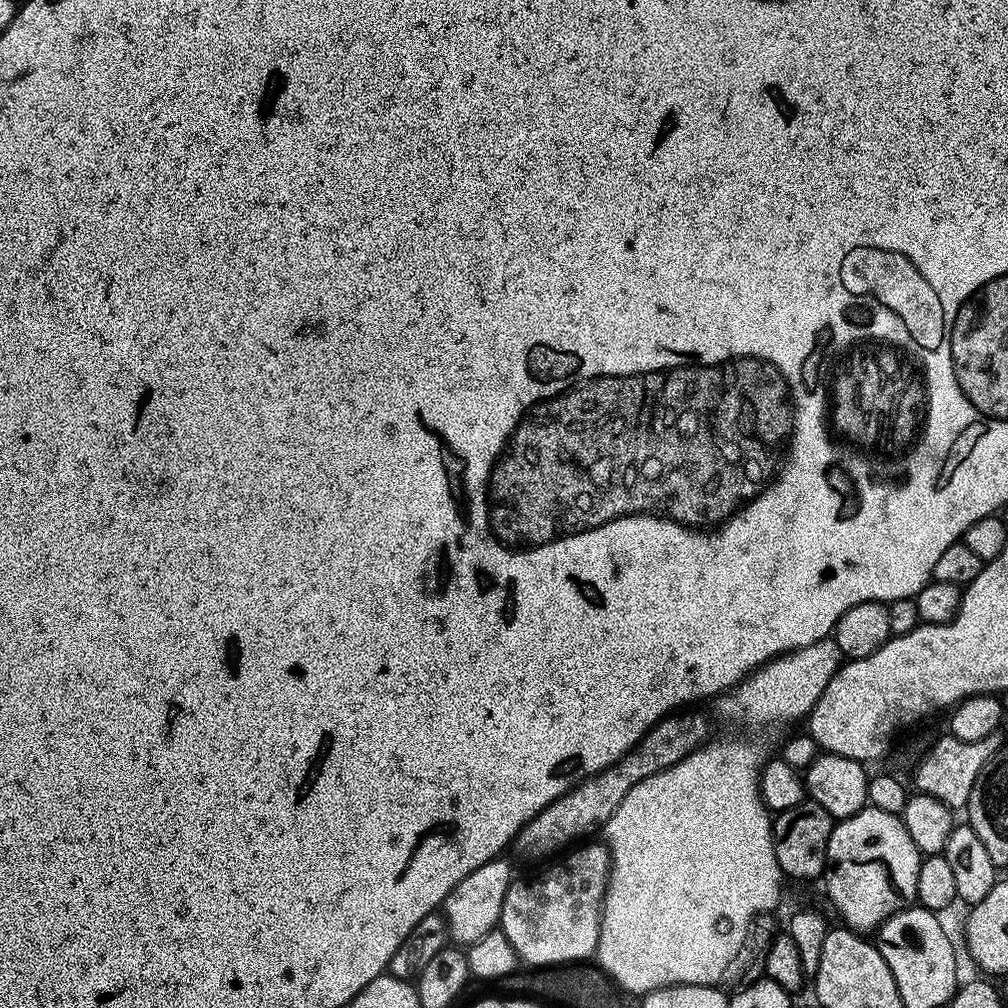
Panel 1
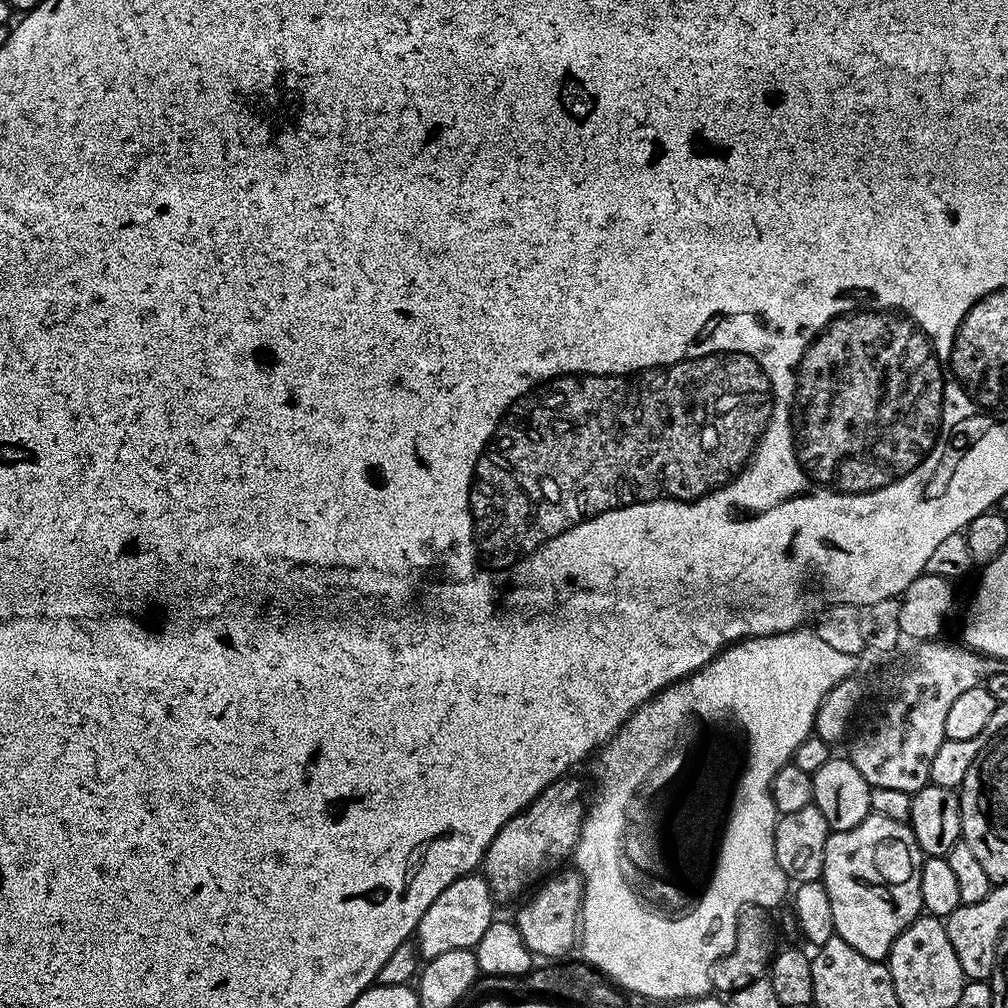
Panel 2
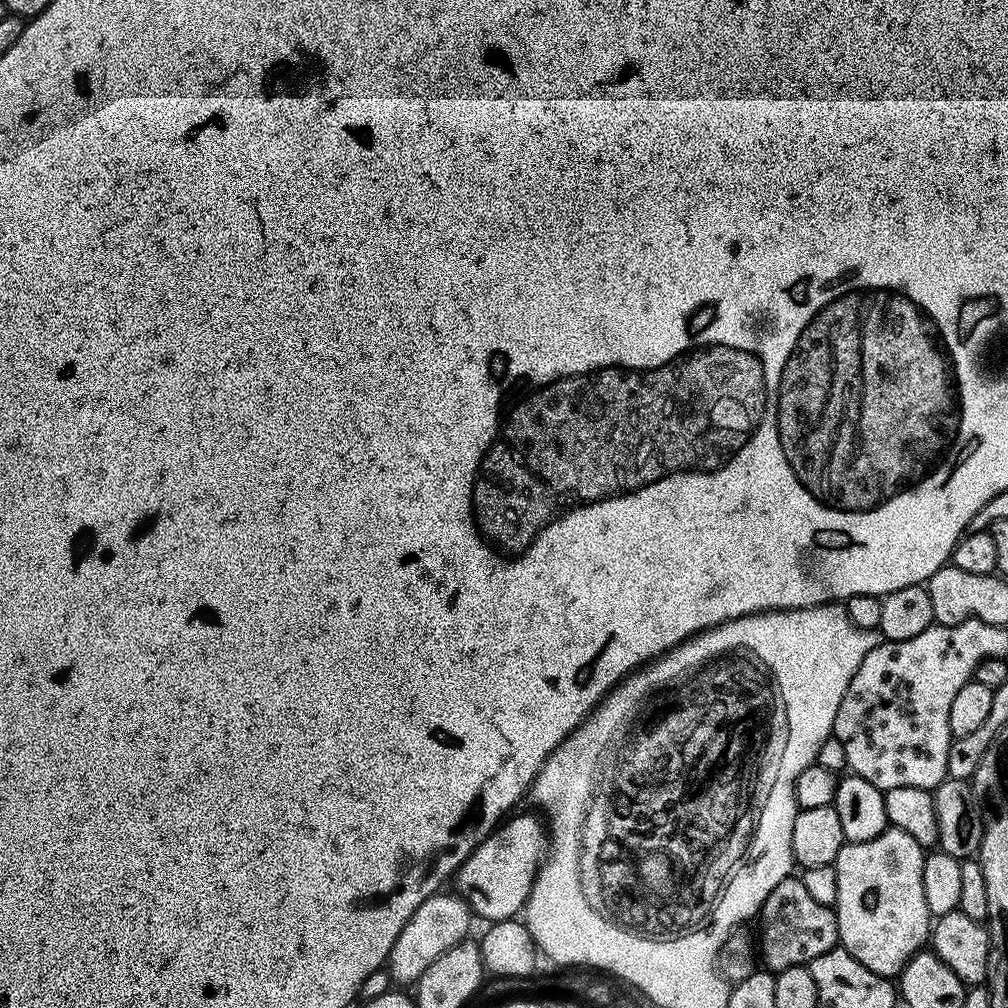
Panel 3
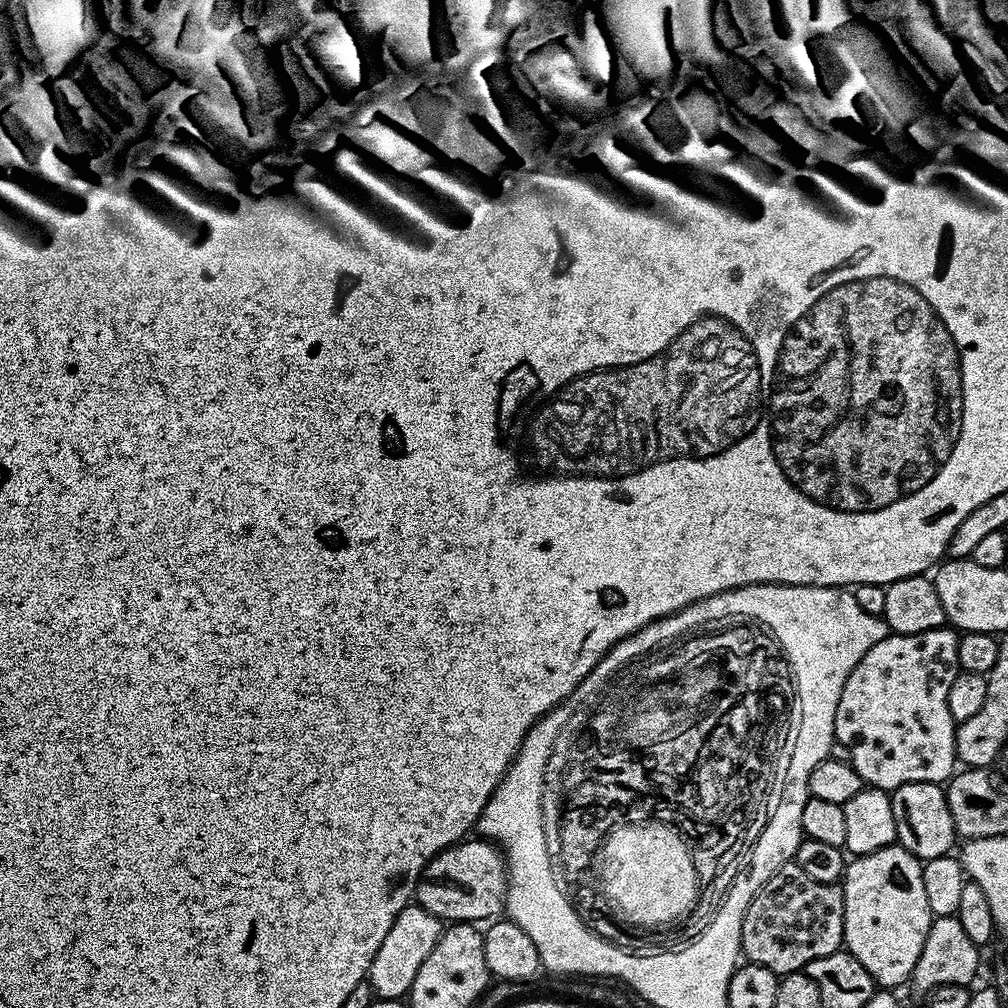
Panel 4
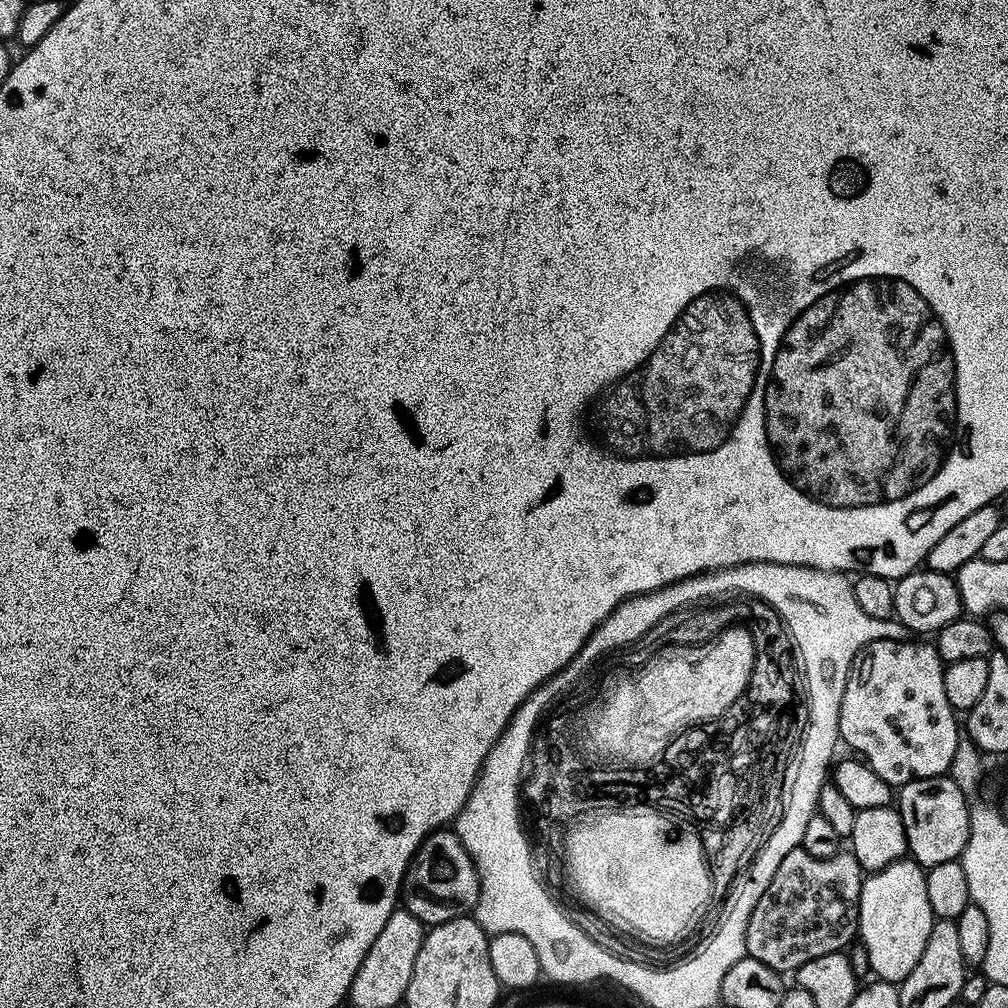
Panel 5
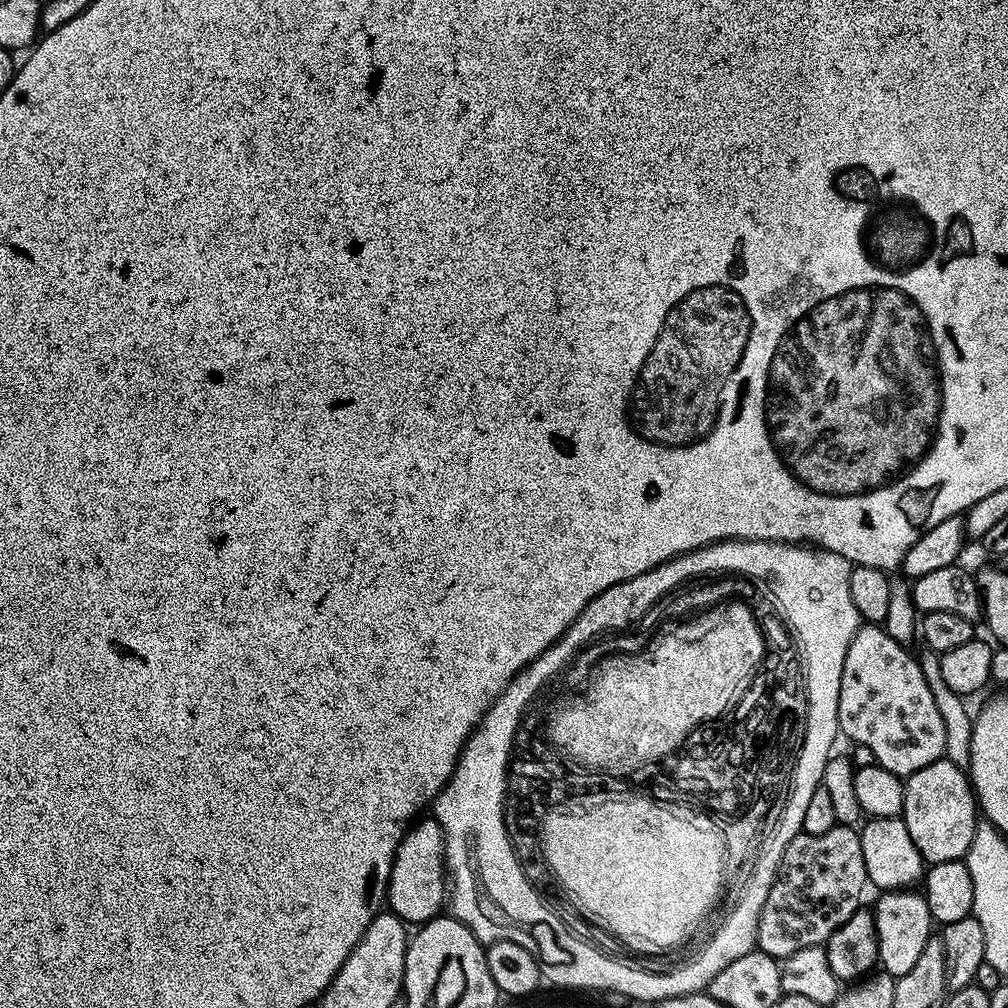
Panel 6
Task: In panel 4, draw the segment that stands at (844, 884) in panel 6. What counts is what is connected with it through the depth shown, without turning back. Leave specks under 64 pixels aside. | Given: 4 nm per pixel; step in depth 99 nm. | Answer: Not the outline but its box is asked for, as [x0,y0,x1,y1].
[740,862,844,978]

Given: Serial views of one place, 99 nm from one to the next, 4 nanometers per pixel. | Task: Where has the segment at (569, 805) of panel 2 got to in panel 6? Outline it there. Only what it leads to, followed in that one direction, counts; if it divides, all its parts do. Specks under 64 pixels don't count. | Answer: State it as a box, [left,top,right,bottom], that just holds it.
[386,819,446,926]

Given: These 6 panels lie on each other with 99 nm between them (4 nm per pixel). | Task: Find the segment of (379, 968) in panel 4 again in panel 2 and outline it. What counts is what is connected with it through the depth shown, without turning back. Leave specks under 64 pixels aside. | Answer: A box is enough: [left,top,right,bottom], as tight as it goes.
[414,874,494,961]

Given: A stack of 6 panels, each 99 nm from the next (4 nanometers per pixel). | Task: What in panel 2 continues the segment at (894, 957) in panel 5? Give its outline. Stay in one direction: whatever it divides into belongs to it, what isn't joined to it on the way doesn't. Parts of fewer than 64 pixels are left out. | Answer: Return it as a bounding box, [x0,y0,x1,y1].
[822,814,925,960]

